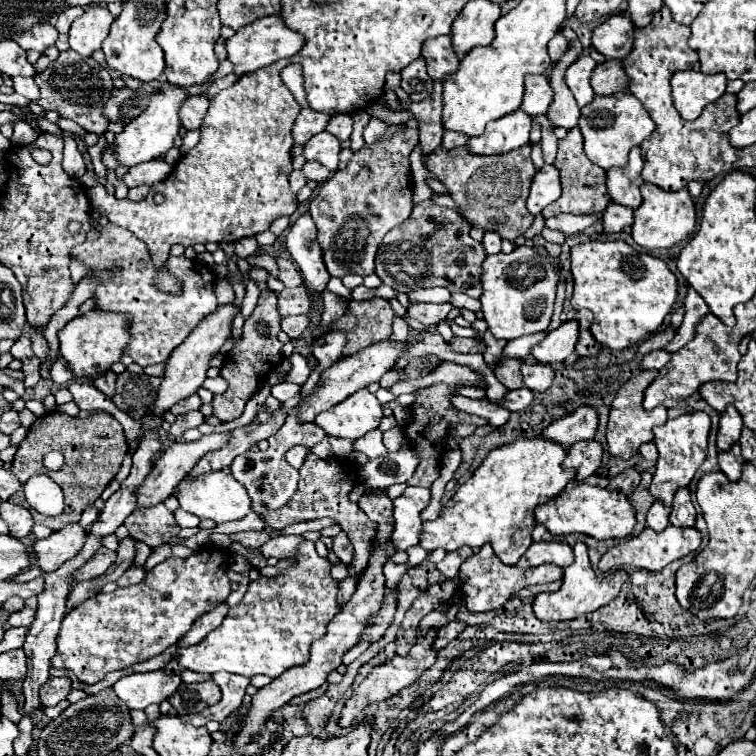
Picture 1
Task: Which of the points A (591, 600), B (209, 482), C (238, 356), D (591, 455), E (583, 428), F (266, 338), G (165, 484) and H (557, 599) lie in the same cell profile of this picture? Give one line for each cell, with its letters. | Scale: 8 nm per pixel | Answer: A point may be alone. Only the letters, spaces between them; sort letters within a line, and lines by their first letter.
A H
B
C F
D
E
G

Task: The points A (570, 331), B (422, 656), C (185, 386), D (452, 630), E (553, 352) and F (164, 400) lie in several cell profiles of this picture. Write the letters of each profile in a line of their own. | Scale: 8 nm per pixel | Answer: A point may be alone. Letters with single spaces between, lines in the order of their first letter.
A E
B
C F
D

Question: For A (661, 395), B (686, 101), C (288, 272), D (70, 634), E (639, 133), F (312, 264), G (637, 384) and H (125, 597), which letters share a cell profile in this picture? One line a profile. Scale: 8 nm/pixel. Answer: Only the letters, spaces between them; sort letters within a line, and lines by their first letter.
A
B
C
D H
E
F
G

